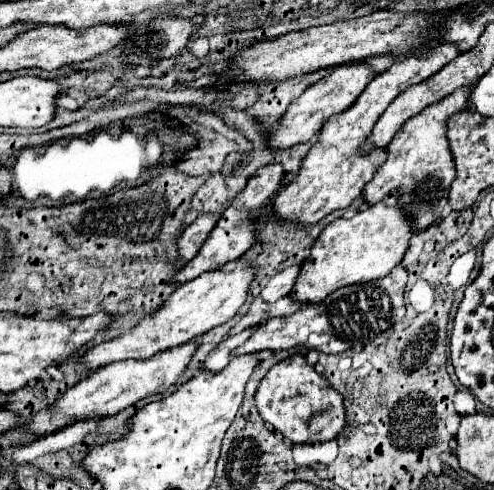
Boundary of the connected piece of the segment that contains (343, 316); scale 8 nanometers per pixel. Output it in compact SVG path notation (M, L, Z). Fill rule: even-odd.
M397 265L387 277L379 281L341 287L339 291L331 293L325 301L303 305L297 313L289 317L267 319L265 323L257 325L253 335L231 353L237 357L265 349L281 351L293 347L317 349L323 353L343 353L347 349L353 349L355 345L365 347L369 343L377 347L389 339L395 323L399 323L405 317L405 301L403 301L405 283L407 271L403 265Z

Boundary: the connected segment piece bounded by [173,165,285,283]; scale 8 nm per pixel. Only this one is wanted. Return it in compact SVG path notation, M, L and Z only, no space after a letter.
M265 165L265 167L257 169L257 173L247 181L245 189L235 197L231 207L227 207L223 211L223 215L219 217L217 225L209 233L209 237L203 243L203 247L199 249L199 253L173 275L175 283L187 283L187 281L195 279L197 275L201 275L205 271L221 269L225 263L239 259L251 247L251 243L255 239L255 231L253 231L255 229L255 219L261 213L261 207L267 205L275 197L275 193L279 191L279 187L283 183L283 175L285 173L283 173L281 165Z

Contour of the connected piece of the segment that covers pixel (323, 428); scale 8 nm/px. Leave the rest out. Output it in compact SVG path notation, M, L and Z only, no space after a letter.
M303 353L283 359L261 379L255 391L255 403L261 417L291 443L331 441L345 425L343 397L307 363Z

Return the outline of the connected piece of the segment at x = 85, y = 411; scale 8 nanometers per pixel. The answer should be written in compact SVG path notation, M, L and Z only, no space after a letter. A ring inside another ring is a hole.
M195 341L185 343L183 347L173 347L173 351L161 351L159 355L153 355L151 359L145 359L145 361L127 359L127 361L105 365L99 371L85 377L83 381L79 381L75 387L67 389L51 407L35 413L23 425L23 429L35 437L45 437L45 435L63 431L69 425L75 425L77 421L117 415L119 411L135 405L137 401L149 395L159 395L167 387L171 387L179 379L179 375L187 369L193 351L195 351Z

